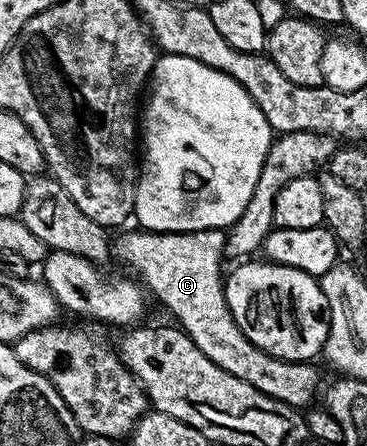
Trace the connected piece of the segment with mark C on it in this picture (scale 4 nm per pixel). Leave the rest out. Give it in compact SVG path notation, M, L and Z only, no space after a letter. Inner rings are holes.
M208 228L198 232L150 232L148 230L136 230L137 232L122 231L121 237L115 240L115 256L118 256L125 264L130 264L138 272L140 283L174 316L176 323L182 332L219 366L219 370L227 370L227 374L235 374L235 378L240 378L242 382L255 386L255 390L263 390L276 400L287 402L293 408L301 410L314 403L313 395L318 395L319 384L317 388L317 372L309 362L286 362L277 356L267 354L235 322L231 310L227 306L225 297L225 281L223 271L221 272L221 256L226 255L225 237L226 233L220 228Z

